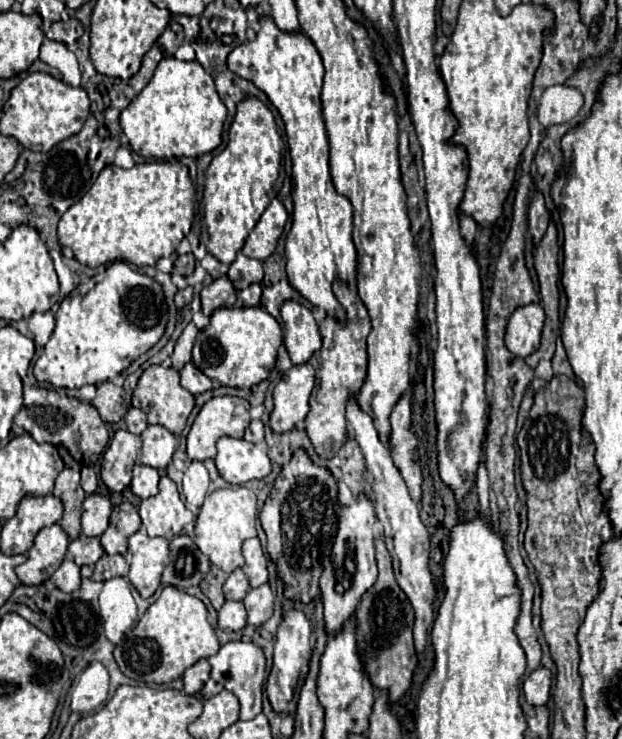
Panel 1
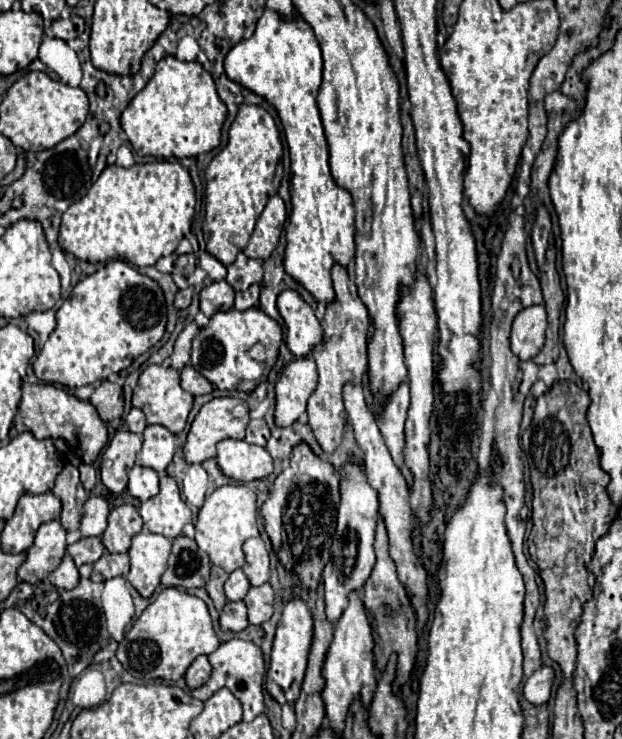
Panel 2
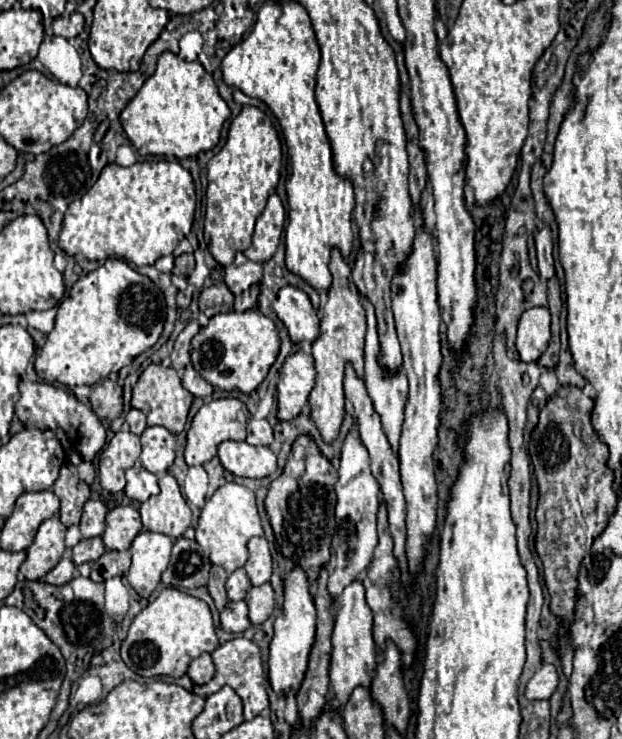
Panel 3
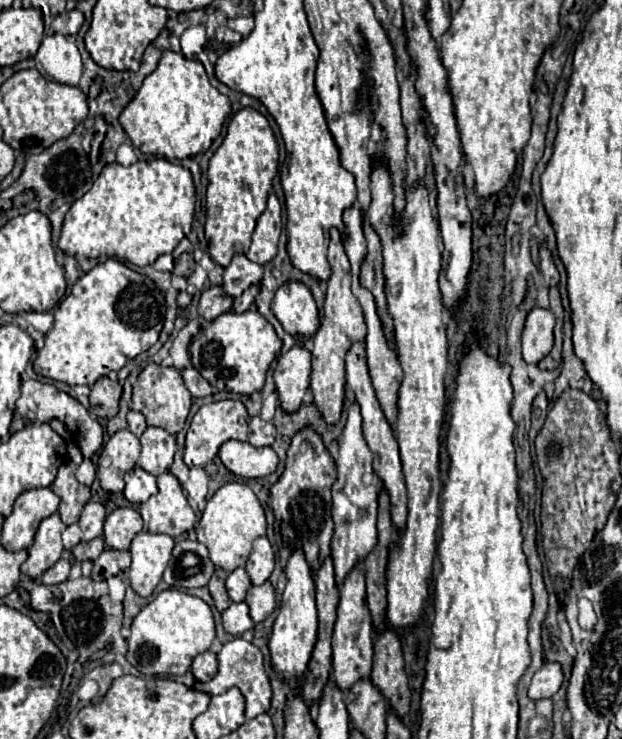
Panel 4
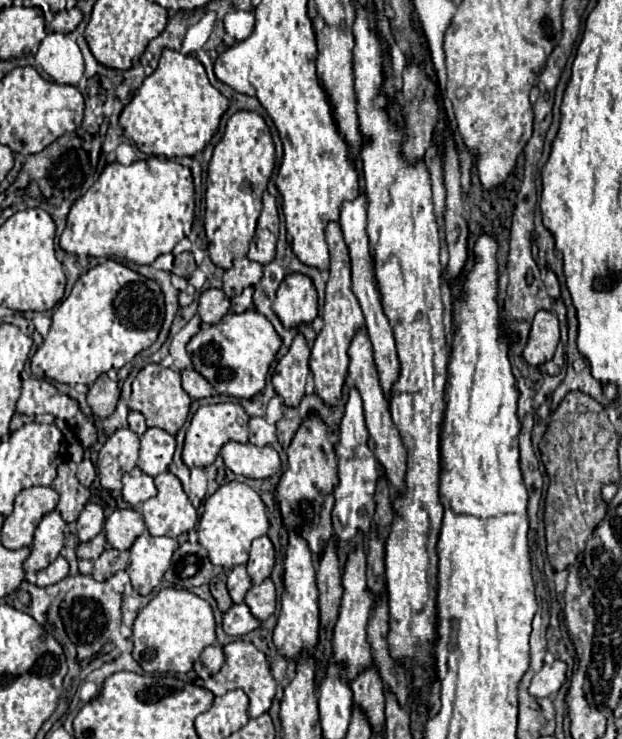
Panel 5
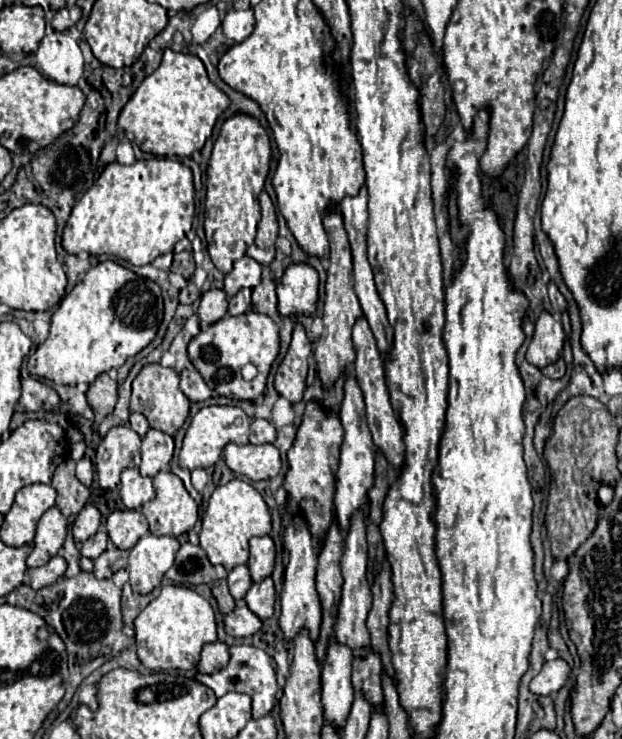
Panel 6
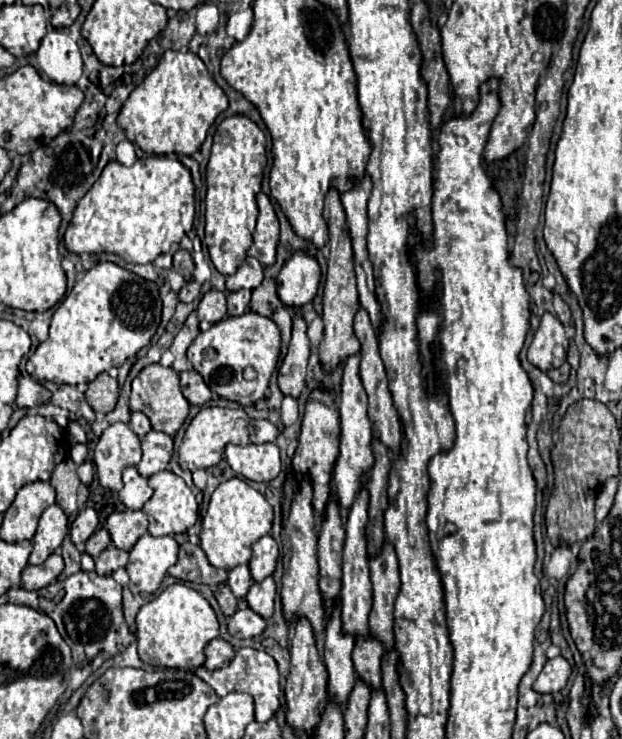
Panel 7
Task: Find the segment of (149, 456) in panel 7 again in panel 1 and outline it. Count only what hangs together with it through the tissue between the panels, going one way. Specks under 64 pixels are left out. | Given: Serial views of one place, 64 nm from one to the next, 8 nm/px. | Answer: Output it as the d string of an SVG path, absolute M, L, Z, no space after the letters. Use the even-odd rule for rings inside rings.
M156 424L156 426L148 426L142 432L142 442L144 444L140 452L140 462L156 468L158 472L164 472L178 446L178 436L174 436L164 426Z

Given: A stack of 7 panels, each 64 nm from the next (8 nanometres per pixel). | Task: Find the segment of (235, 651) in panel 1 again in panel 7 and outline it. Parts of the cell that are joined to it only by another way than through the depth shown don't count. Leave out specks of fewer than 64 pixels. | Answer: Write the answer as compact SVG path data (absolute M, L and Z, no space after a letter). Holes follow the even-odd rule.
M240 648L234 656L234 660L226 666L226 668L218 668L218 670L208 670L204 666L200 666L196 670L196 674L208 682L218 696L226 696L228 692L246 692L254 698L254 706L256 706L256 722L268 722L270 718L274 718L274 714L280 708L280 674L278 674L278 666L276 660L264 652L264 650L256 650L256 648Z

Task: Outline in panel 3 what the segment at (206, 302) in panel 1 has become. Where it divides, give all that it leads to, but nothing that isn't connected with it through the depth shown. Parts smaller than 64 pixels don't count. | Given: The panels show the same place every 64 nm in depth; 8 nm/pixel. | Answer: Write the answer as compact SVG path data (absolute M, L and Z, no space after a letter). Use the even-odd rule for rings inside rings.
M214 282L200 294L200 312L204 312L208 318L220 312L230 312L232 304L234 304L234 294L226 288L224 282Z

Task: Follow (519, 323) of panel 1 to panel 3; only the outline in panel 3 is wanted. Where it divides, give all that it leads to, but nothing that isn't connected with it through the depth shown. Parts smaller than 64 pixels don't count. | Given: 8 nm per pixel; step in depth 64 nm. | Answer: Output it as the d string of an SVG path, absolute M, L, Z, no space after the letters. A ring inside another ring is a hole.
M530 308L518 324L518 354L524 362L536 362L550 342L550 310Z

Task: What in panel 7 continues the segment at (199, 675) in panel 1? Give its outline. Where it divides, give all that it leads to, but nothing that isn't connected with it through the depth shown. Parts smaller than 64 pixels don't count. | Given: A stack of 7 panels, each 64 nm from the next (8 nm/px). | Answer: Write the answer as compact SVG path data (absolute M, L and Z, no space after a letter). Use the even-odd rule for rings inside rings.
M214 638L208 646L206 646L206 662L204 666L210 668L210 670L216 670L216 668L222 668L226 664L230 664L230 660L234 658L234 648L232 644L228 644L226 640L222 638Z

